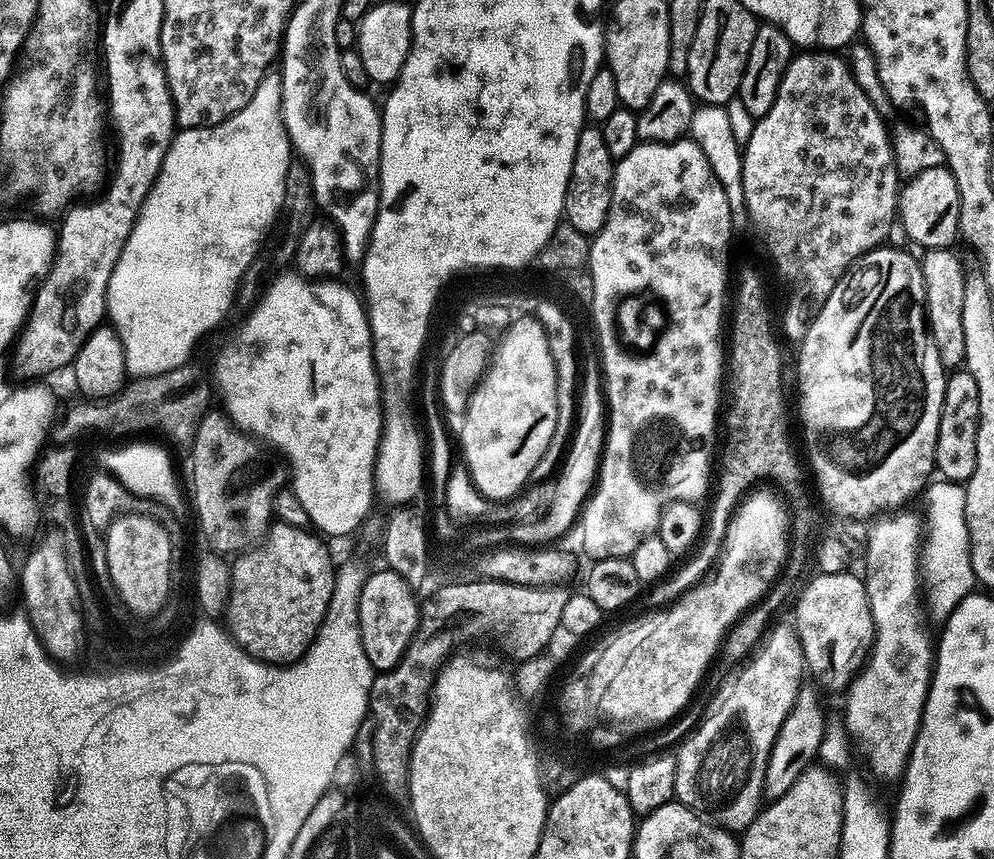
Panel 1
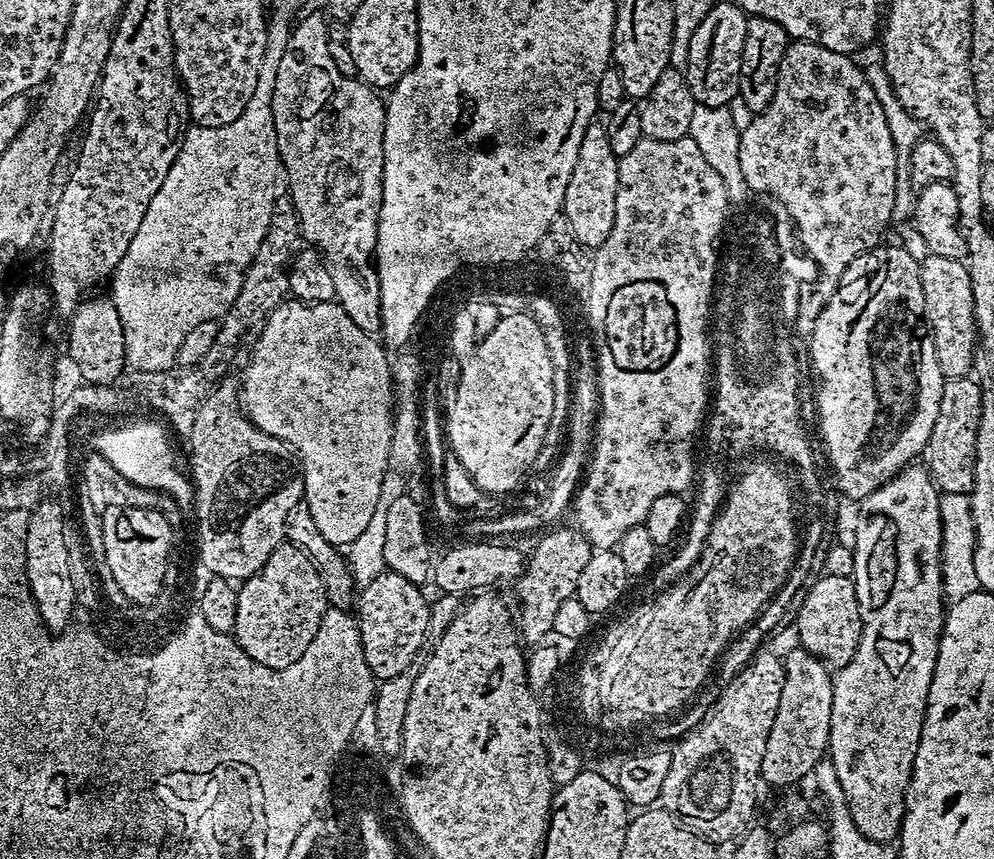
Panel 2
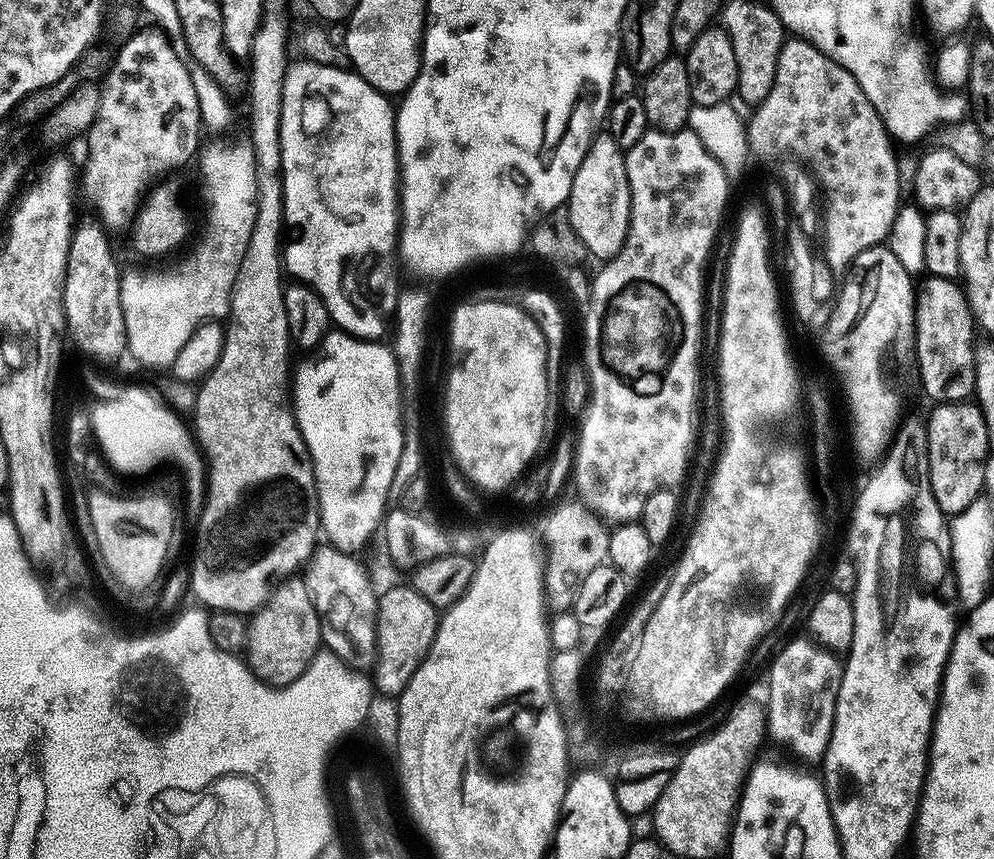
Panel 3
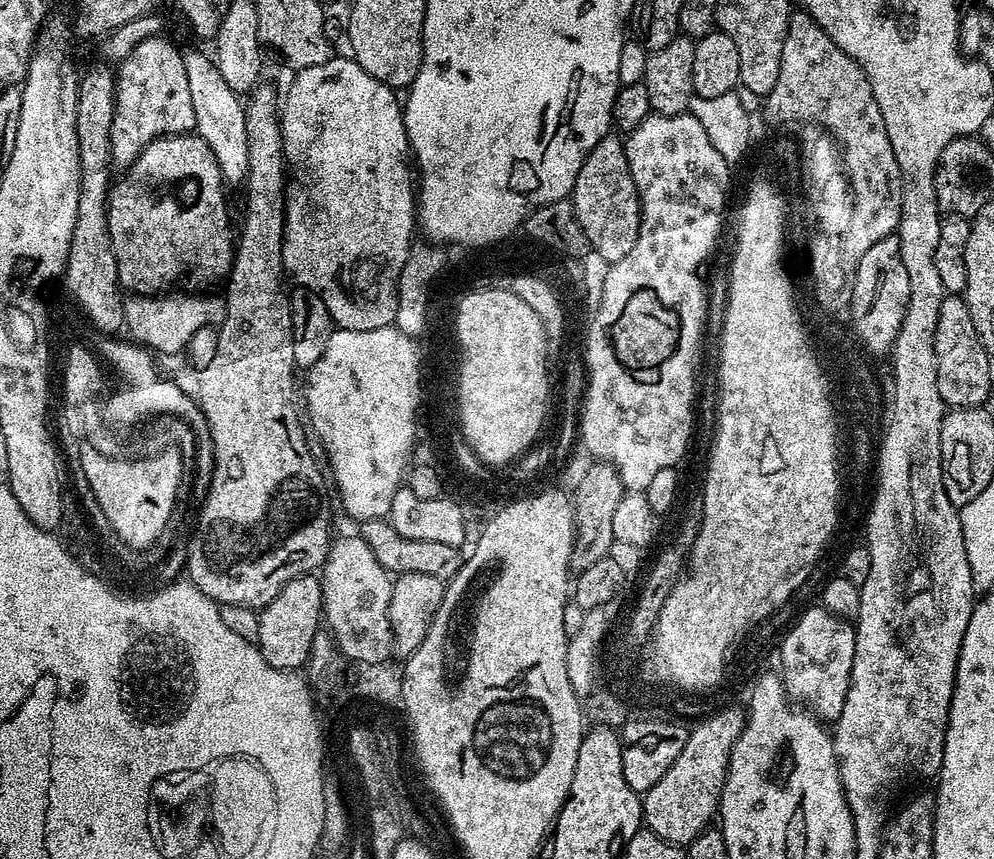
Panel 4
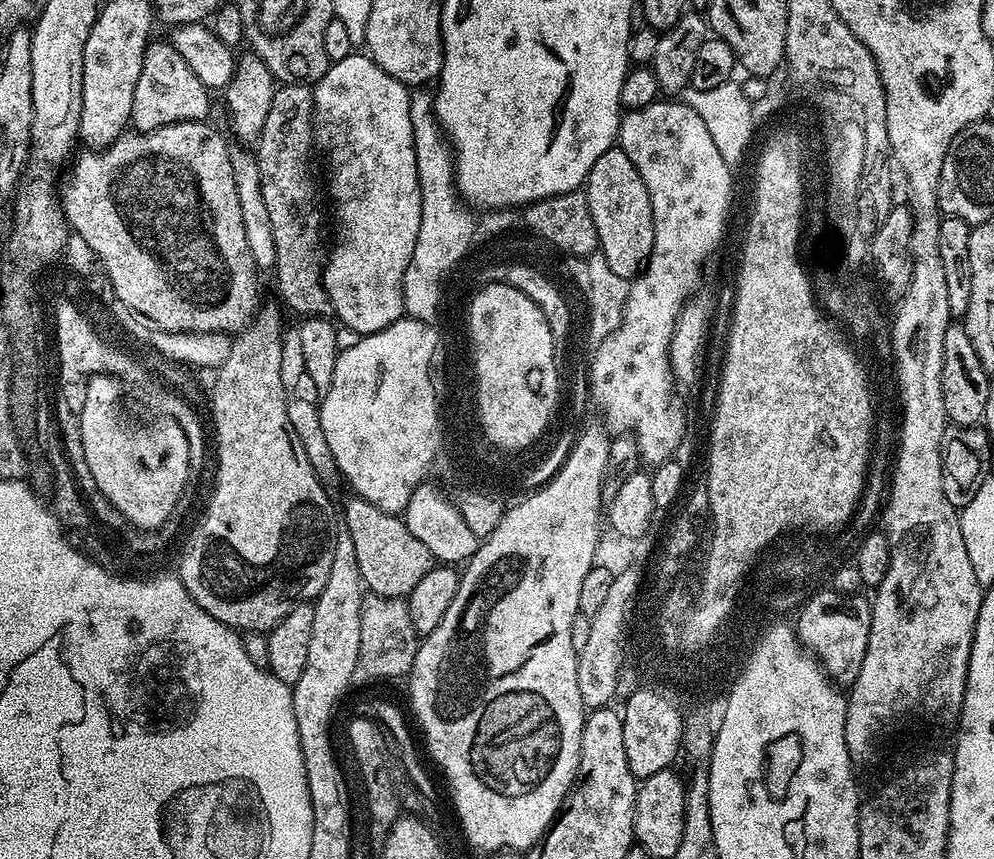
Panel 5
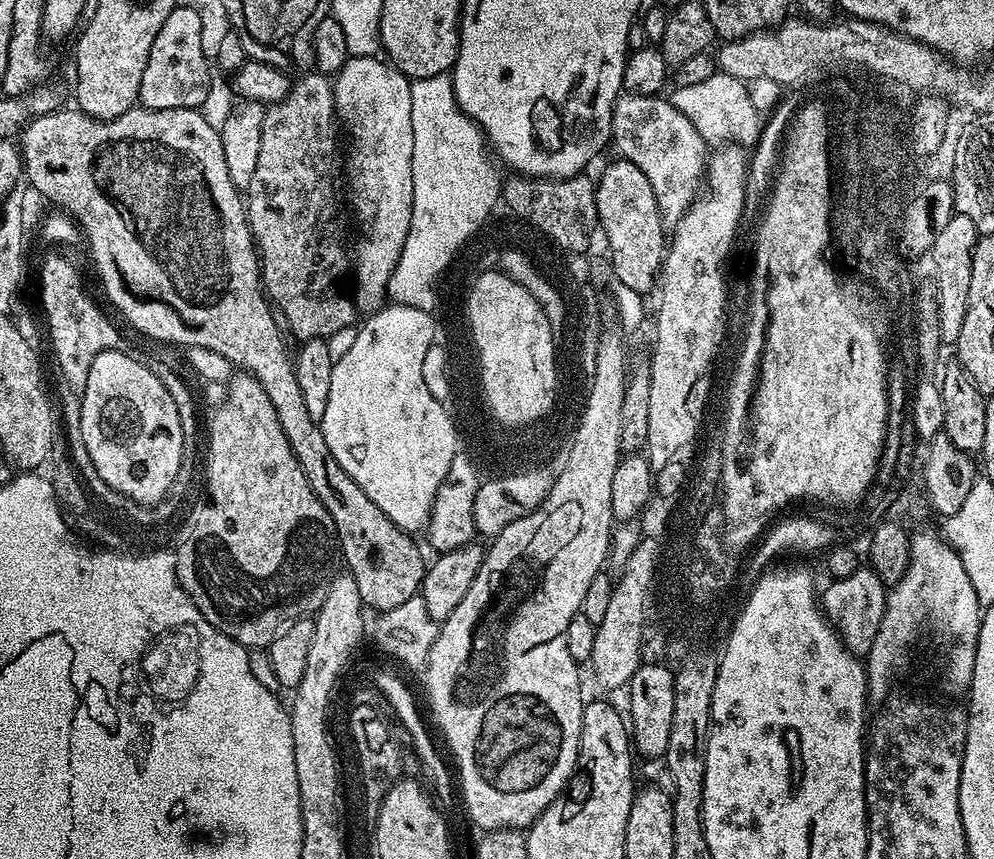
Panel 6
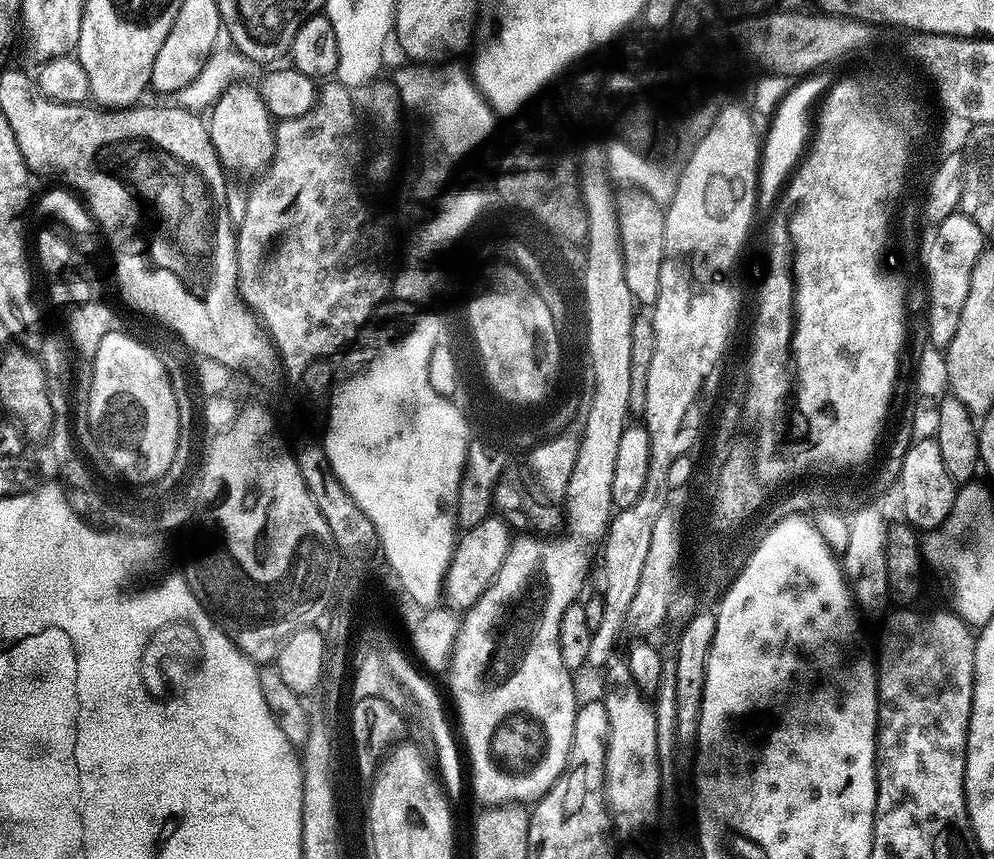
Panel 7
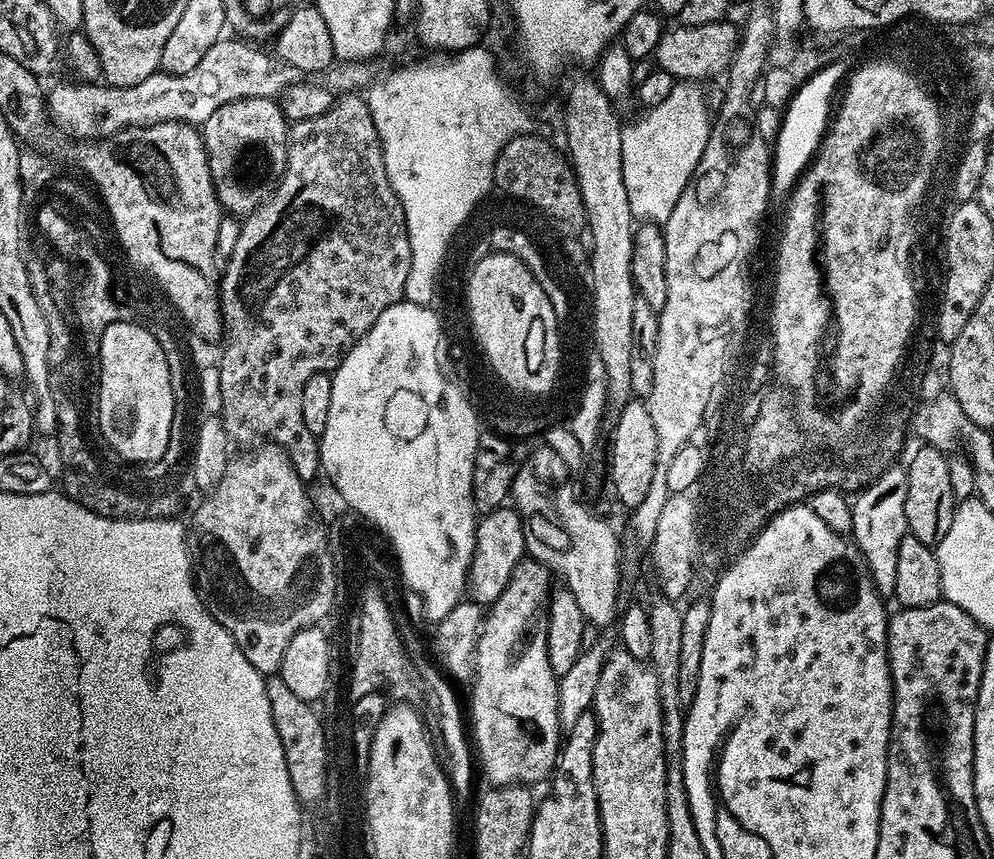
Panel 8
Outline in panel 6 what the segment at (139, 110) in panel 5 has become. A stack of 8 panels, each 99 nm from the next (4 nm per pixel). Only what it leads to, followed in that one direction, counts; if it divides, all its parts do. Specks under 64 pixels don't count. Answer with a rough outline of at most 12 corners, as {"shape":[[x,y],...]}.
{"shape":[[177,6],[162,22],[139,103],[199,109],[212,76],[204,20]]}

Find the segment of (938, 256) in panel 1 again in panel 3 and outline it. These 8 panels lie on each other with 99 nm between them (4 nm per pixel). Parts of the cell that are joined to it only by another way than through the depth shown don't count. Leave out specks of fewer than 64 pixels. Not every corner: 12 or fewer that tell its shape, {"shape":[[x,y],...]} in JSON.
{"shape":[[955,279],[916,294],[914,362],[932,402],[976,382],[978,325]]}

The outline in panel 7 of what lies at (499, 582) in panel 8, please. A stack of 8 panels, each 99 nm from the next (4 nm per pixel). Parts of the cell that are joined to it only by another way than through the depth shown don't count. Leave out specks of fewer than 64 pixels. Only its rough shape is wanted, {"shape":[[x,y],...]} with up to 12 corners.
{"shape":[[490,514],[457,539],[442,600],[463,614],[494,582],[514,539]]}

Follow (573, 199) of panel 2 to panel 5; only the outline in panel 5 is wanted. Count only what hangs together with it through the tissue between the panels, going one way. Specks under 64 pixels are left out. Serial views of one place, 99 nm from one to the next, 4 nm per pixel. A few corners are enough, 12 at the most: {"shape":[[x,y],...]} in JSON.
{"shape":[[618,146],[586,181],[599,251],[626,281],[654,246],[646,182]]}

